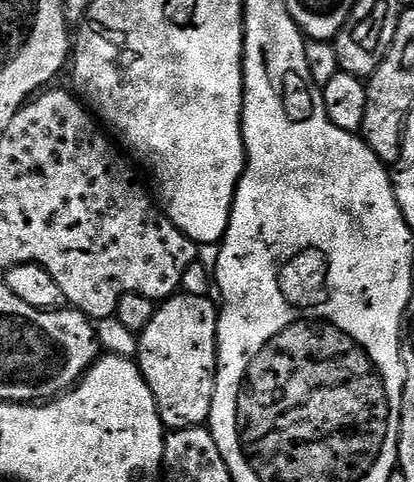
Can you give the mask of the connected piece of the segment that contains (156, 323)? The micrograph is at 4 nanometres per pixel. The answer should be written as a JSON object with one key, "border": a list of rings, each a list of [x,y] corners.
{"border":[[[174,294],[164,301],[158,307],[157,312],[151,318],[151,322],[145,328],[145,331],[140,333],[139,340],[141,345],[137,348],[135,359],[141,365],[141,373],[145,376],[147,386],[151,386],[151,394],[157,403],[157,409],[161,415],[161,420],[165,423],[166,429],[176,430],[178,428],[196,428],[204,425],[211,414],[211,402],[213,401],[213,391],[217,385],[217,317],[219,308],[216,303],[212,304],[212,299],[209,296],[187,296],[184,294]]]}

